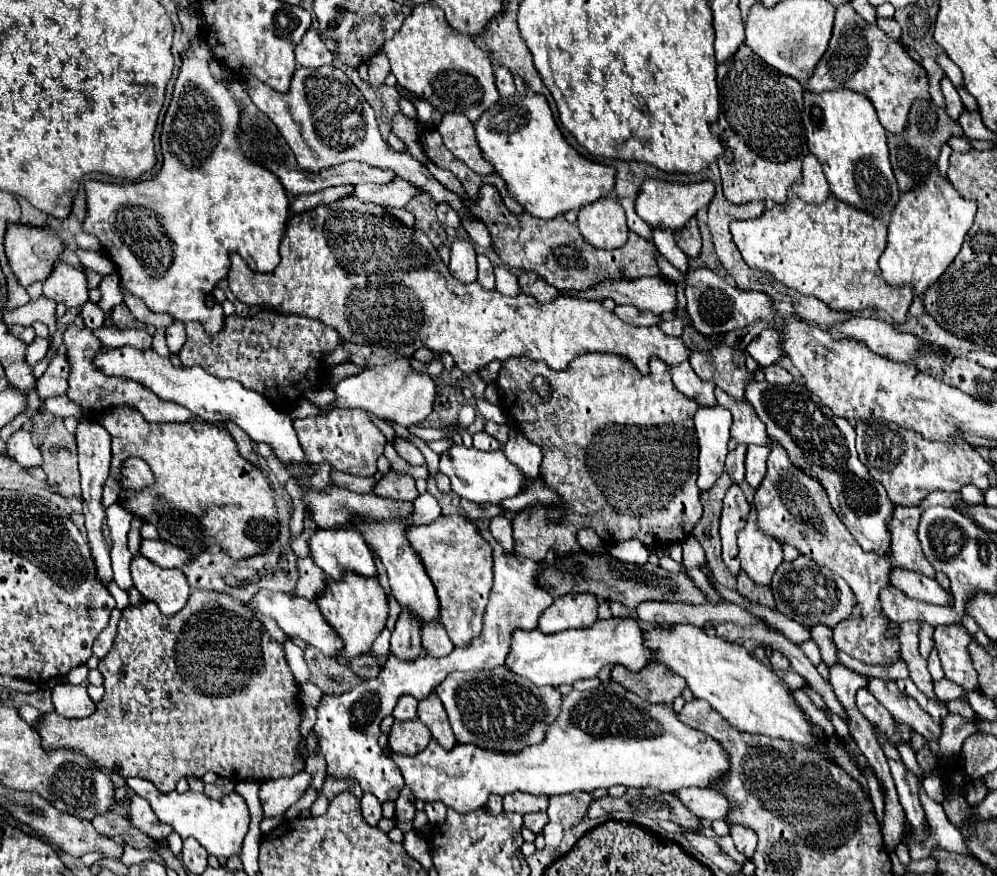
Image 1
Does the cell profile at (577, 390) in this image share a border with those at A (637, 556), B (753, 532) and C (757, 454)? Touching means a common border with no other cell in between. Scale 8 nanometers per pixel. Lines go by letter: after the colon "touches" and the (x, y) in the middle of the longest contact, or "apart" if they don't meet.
A: touches (632, 538)
B: apart
C: apart

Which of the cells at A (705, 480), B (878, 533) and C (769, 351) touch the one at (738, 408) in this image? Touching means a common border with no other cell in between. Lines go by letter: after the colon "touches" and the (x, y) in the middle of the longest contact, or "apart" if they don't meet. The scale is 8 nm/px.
A: touches (731, 417)
B: touches (759, 419)
C: apart

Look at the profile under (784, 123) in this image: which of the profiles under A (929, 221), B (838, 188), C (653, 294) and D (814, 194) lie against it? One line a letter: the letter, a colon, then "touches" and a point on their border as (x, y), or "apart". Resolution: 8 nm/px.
A: apart
B: touches (802, 122)
C: apart
D: touches (801, 171)

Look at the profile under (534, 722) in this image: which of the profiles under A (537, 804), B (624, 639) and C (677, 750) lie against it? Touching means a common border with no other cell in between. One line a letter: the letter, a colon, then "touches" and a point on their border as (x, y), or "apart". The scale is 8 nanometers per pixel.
A: apart
B: touches (528, 678)
C: touches (525, 747)

